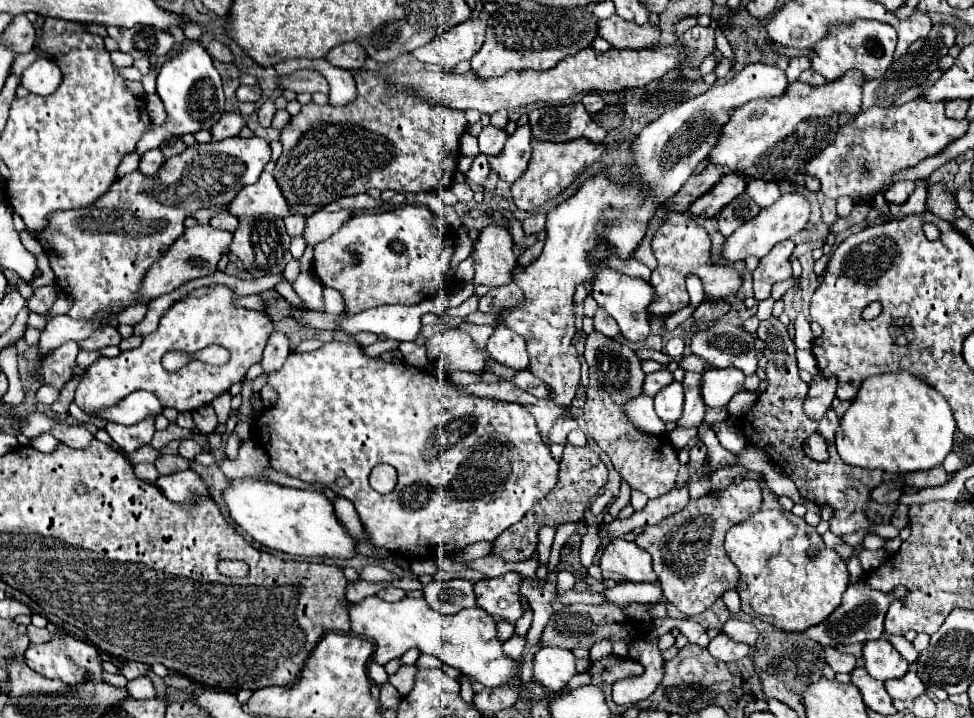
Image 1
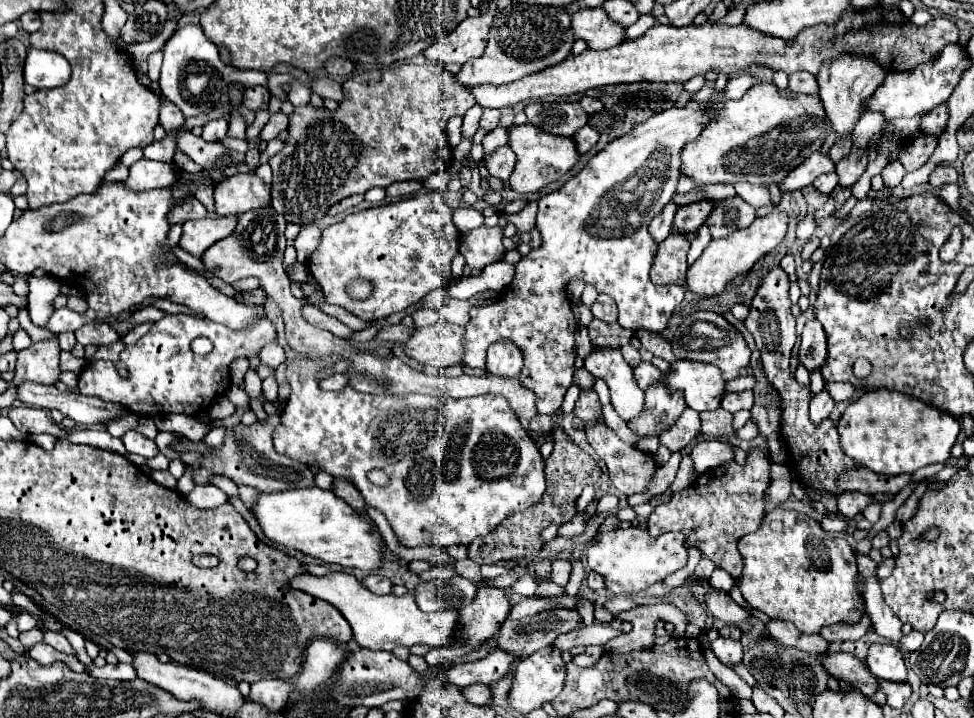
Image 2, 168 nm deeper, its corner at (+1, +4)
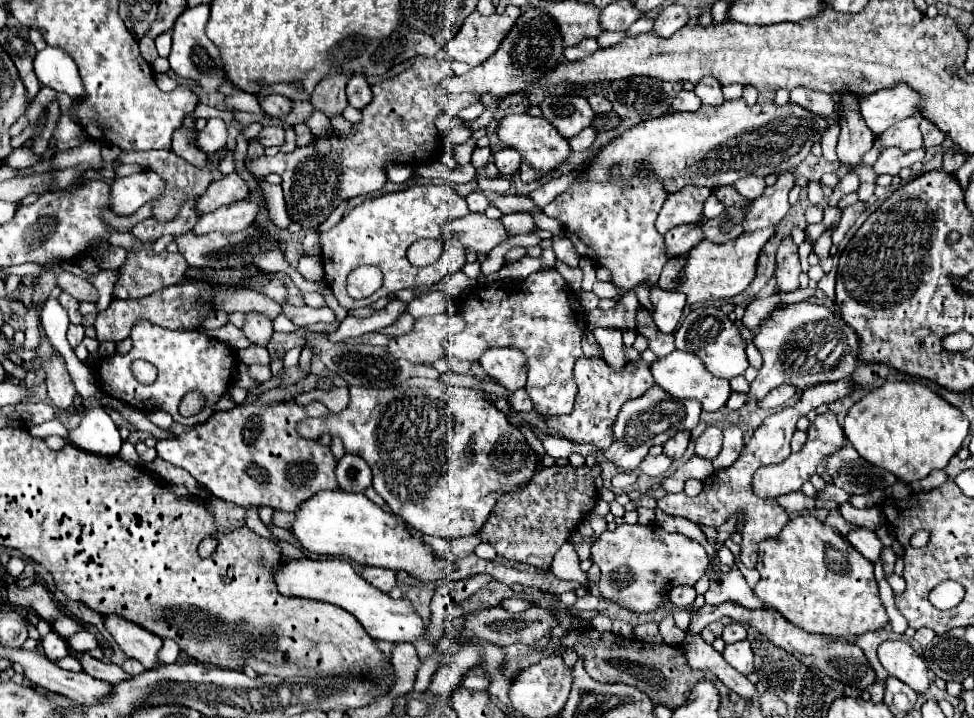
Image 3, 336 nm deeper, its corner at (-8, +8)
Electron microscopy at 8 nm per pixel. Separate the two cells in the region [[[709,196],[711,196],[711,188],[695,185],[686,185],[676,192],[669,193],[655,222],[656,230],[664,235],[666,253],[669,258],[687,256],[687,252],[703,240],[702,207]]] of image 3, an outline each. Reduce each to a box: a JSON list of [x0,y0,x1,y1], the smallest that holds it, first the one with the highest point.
[[655,185,711,235],[664,221,703,258]]

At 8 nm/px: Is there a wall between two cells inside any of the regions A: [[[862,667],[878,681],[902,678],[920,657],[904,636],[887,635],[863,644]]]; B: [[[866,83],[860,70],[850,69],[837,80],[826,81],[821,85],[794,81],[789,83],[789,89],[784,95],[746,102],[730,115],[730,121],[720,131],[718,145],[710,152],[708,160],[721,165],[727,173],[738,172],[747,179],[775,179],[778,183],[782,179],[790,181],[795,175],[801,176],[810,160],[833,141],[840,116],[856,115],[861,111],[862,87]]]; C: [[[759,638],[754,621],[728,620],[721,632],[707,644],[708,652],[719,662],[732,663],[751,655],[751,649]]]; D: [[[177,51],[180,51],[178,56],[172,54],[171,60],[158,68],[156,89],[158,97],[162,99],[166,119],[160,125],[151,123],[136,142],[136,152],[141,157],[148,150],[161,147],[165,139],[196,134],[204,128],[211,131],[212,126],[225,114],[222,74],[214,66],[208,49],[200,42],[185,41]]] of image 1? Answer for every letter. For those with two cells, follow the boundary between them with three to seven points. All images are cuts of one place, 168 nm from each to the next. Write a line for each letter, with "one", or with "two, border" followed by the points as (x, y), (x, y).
A: two, border (886, 636), (891, 645), (910, 665)
B: one
C: two, border (721, 631), (724, 630), (734, 640), (747, 643), (751, 647)
D: one

